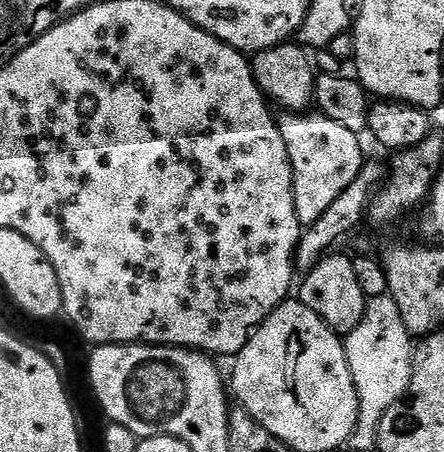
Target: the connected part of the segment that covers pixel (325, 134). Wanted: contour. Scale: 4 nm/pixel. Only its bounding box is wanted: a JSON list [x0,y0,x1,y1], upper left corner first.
[277,112,364,227]

